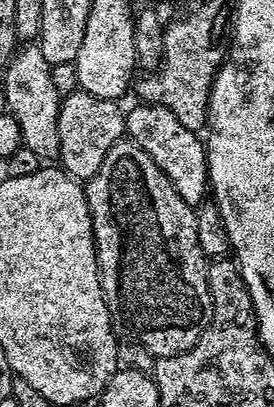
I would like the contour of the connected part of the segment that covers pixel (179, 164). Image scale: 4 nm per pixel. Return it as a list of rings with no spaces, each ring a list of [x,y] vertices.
[[[139,103],[136,106],[136,109],[128,108],[125,113],[126,136],[135,141],[137,147],[141,147],[141,151],[145,151],[145,155],[149,155],[149,159],[153,159],[153,163],[157,163],[157,167],[161,167],[161,171],[169,179],[169,183],[173,183],[177,195],[181,195],[181,199],[185,199],[185,203],[189,203],[192,207],[204,204],[209,197],[207,146],[204,138],[199,133],[189,131],[189,127],[184,127],[177,120],[177,115],[173,115],[173,111],[169,111],[169,107],[146,103]]]

